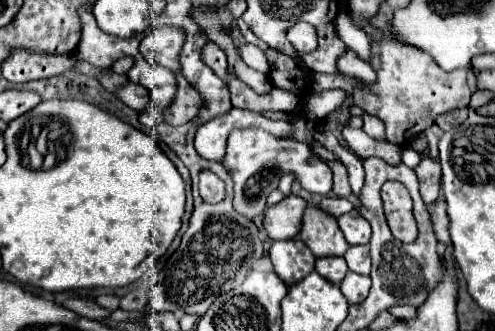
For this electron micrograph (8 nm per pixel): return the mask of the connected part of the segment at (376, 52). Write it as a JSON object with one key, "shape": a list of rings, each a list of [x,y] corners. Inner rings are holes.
{"shape":[[[380,38],[380,42],[370,40],[370,66],[378,76],[374,84],[366,84],[360,78],[344,74],[336,78],[336,74],[312,72],[312,92],[324,92],[332,88],[344,90],[348,96],[352,96],[356,106],[378,116],[386,124],[386,140],[392,144],[408,144],[414,134],[430,128],[438,116],[466,108],[472,96],[470,88],[466,86],[466,74],[470,68],[460,68],[454,72],[440,70],[430,54],[416,50],[414,46],[404,46],[404,42],[396,42],[394,38]],[[356,86],[364,86],[364,90],[356,90]]]}

